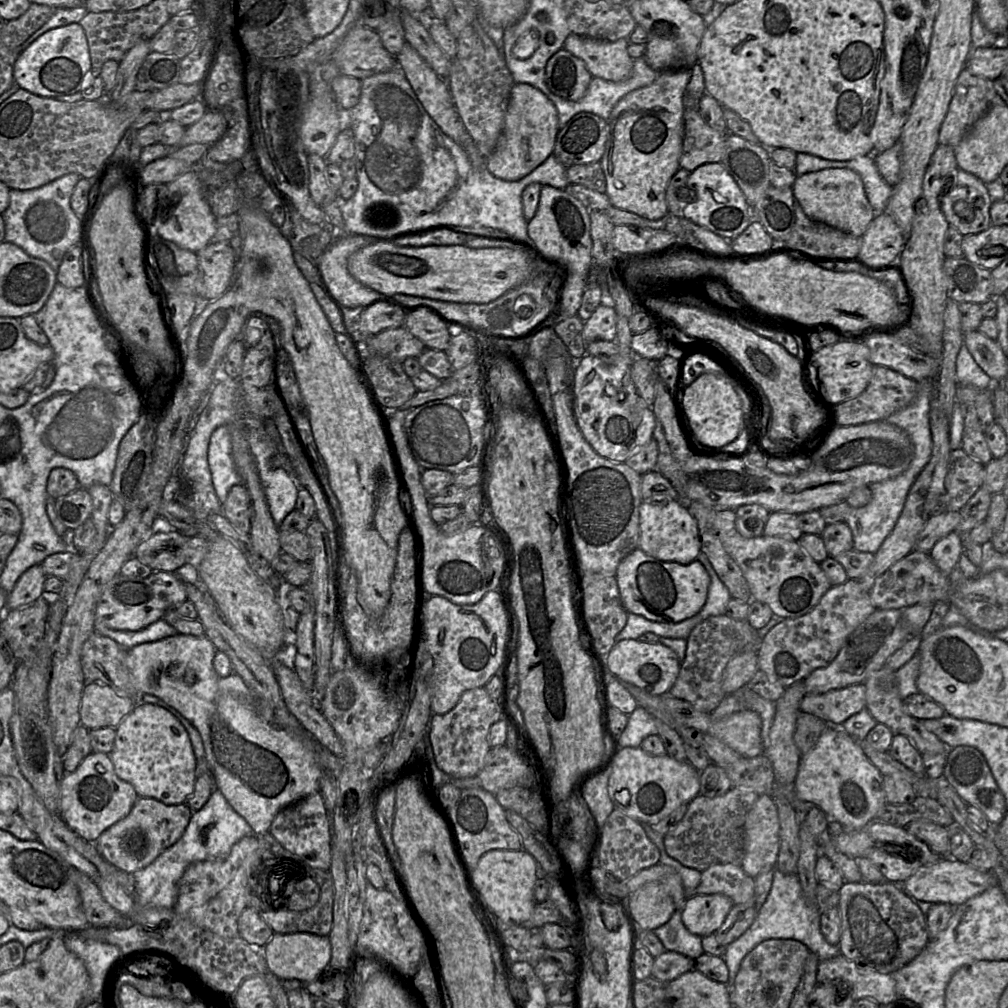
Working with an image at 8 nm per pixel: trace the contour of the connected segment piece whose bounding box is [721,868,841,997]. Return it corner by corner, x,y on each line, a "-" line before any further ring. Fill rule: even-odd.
774,868
774,875
770,892
759,910
752,925
735,941
726,946
722,959
729,970
729,979
726,984
729,997
734,990
737,972
744,957
758,944
769,939
794,939
807,946
820,961
838,956
838,945
828,943
820,929
820,910
818,906
810,905
804,897
800,880
797,874
785,874

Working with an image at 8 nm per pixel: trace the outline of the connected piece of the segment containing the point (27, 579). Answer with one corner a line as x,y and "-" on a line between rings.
40,564
28,568
8,594
6,609
13,610
25,607
44,596
46,577

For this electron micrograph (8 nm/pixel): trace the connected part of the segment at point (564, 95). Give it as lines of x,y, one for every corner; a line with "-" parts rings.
563,48
546,64
545,83
553,94
564,100
582,99
592,78
585,63

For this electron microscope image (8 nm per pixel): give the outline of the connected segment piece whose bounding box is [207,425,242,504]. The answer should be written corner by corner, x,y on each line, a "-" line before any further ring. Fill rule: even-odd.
227,425
216,428
209,441
208,465
213,488
223,504
232,486
242,483
232,457
230,429

